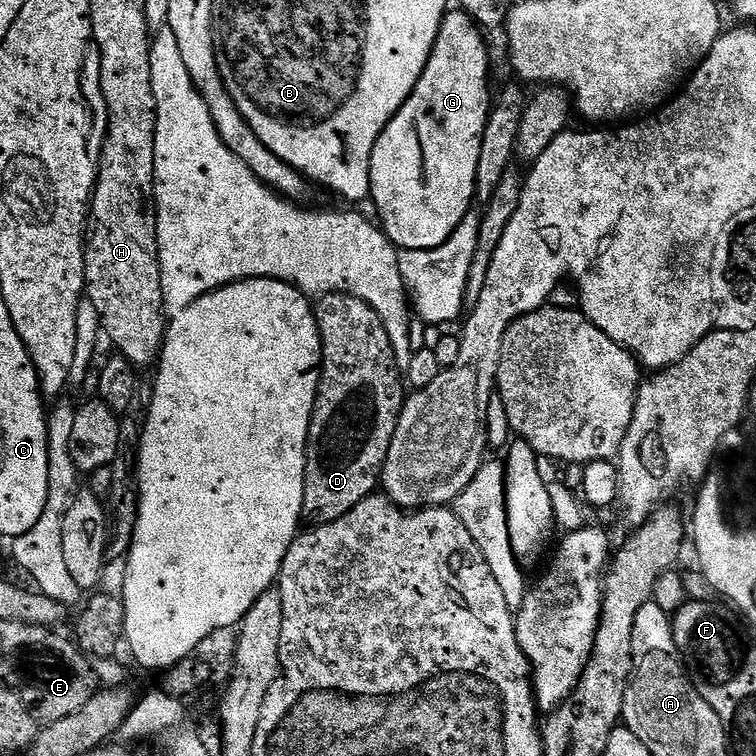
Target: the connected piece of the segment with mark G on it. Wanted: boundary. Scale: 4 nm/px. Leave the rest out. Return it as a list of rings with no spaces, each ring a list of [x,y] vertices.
[[[445,12],[438,38],[414,90],[374,146],[370,200],[376,203],[379,227],[397,249],[442,246],[462,218],[473,211],[475,175],[490,111],[490,44],[483,35],[467,12]]]

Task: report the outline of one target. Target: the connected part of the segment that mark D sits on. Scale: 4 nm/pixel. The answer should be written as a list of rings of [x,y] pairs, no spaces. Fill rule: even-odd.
[[[332,292],[315,301],[314,311],[316,324],[320,327],[322,359],[318,369],[320,390],[316,393],[316,405],[308,431],[303,515],[303,519],[312,526],[329,524],[342,518],[342,514],[354,510],[358,502],[377,491],[386,454],[390,450],[390,442],[394,438],[394,430],[406,399],[406,384],[396,362],[390,334],[386,334],[382,318],[378,318],[369,304],[345,292]]]

